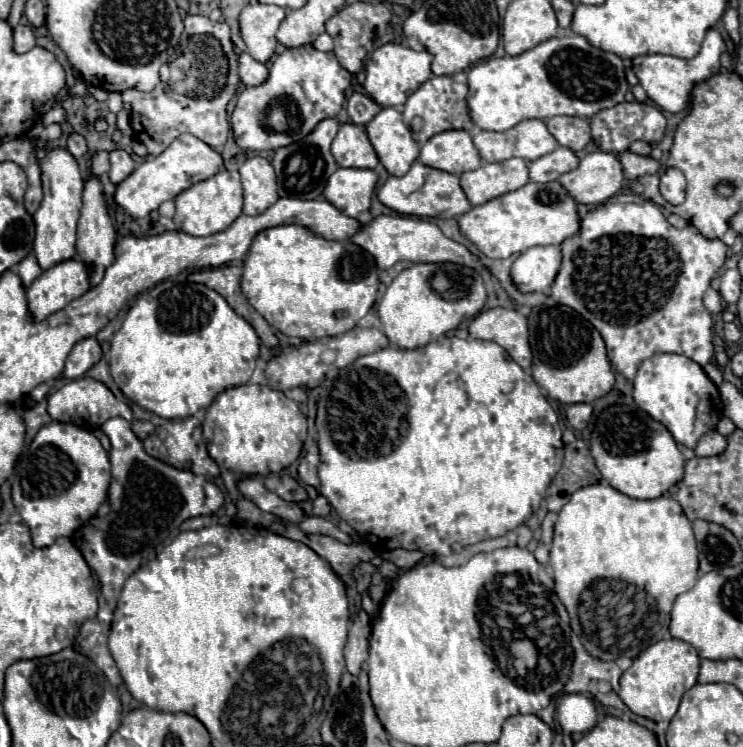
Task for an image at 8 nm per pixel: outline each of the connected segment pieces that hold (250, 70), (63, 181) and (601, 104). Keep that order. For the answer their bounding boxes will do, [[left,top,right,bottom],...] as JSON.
[[238,52,268,86],[34,148,84,270],[466,34,628,132]]

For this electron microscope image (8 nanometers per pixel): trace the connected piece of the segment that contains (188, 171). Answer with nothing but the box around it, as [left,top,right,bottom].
[114,134,222,218]

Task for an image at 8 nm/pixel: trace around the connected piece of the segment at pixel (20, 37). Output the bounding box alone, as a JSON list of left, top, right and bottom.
[14,24,36,52]

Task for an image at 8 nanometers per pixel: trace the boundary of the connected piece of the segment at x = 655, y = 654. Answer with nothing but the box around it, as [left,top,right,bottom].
[620,638,700,722]

